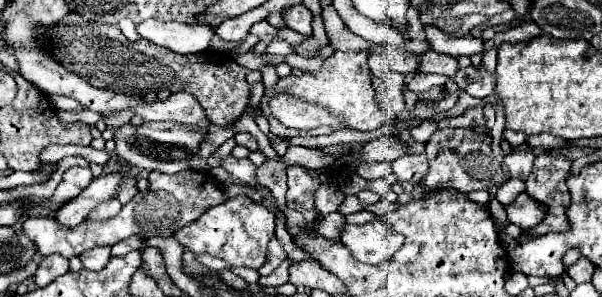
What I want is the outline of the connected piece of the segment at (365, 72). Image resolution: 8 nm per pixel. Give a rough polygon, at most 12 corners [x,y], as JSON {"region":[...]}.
{"region":[[335,51],[319,73],[265,89],[327,107],[353,131],[387,123],[367,53]]}

